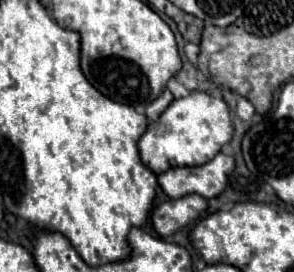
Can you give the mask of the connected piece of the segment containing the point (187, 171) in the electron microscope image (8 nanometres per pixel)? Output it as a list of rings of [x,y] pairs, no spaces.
[[[216,154],[204,166],[174,166],[158,174],[158,184],[170,198],[186,194],[200,194],[204,198],[218,196],[224,186],[228,172],[234,168],[234,158]]]

